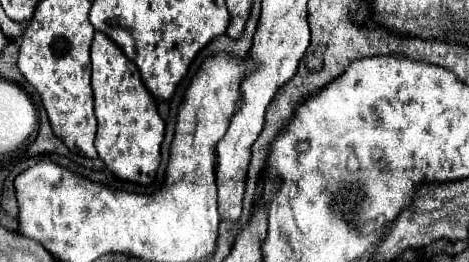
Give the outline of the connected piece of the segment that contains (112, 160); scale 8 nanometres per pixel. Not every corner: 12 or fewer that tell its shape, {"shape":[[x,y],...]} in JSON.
{"shape":[[95,32],[95,148],[151,184],[165,124],[137,66]]}

